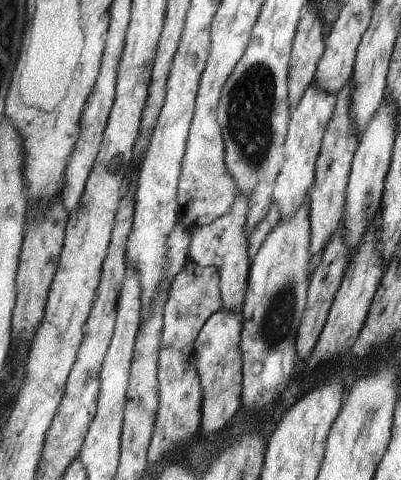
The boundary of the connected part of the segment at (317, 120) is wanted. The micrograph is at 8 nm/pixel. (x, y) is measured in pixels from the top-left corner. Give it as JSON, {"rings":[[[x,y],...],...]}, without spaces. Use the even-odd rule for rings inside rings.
{"rings":[[[312,83],[301,96],[300,102],[292,110],[289,135],[285,144],[285,163],[280,171],[273,194],[273,202],[281,210],[284,221],[296,212],[312,189],[314,168],[317,155],[320,152],[321,139],[324,138],[325,128],[332,118],[333,108],[336,106],[336,96],[327,93],[320,85]]]}

